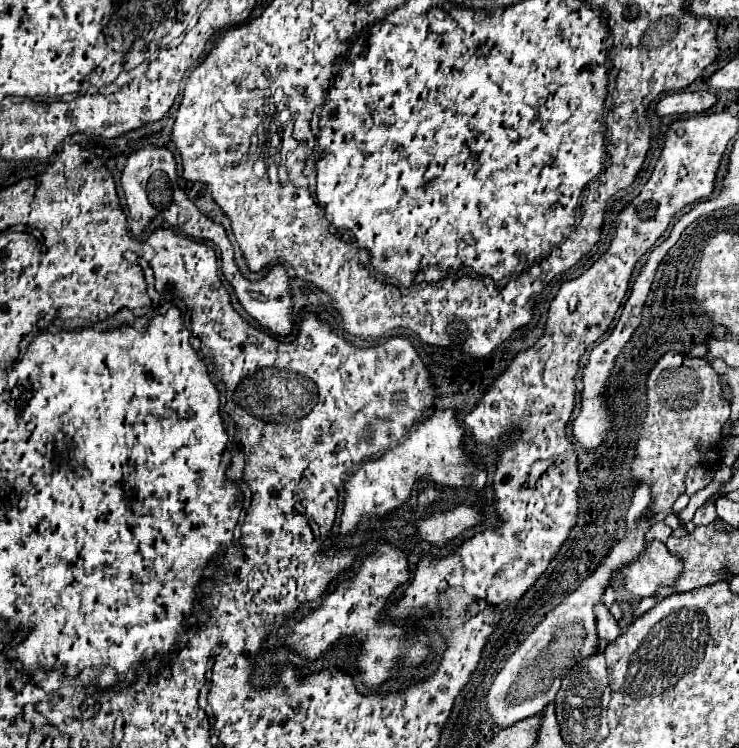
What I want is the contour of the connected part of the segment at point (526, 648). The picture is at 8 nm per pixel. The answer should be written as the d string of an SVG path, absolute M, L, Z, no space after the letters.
M639 520L637 528L629 530L627 536L609 552L609 556L603 560L603 564L583 580L583 586L579 586L575 592L571 592L555 610L545 616L545 620L527 636L527 640L511 654L511 660L505 662L503 670L497 674L495 682L491 684L485 704L487 704L487 714L491 718L491 724L499 730L529 718L537 716L541 708L545 708L547 702L555 700L557 688L561 686L561 676L573 666L577 660L585 658L587 654L593 654L593 648L599 648L599 638L597 638L597 628L595 628L595 612L593 604L601 602L603 590L607 582L611 580L613 572L617 568L623 568L639 556L645 550L645 532L651 526L649 520Z

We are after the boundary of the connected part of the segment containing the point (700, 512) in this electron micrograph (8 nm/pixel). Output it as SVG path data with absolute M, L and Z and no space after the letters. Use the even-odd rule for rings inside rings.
M708 500L695 513L693 522L696 526L707 525L717 518L715 500Z

